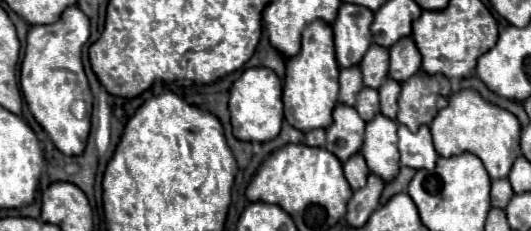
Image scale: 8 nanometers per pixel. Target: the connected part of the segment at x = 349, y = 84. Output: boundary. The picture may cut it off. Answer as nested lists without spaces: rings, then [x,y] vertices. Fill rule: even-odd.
[[[357,65],[341,69],[341,91],[339,91],[339,103],[345,105],[355,105],[357,93],[361,91],[363,81],[361,81],[361,69]]]

